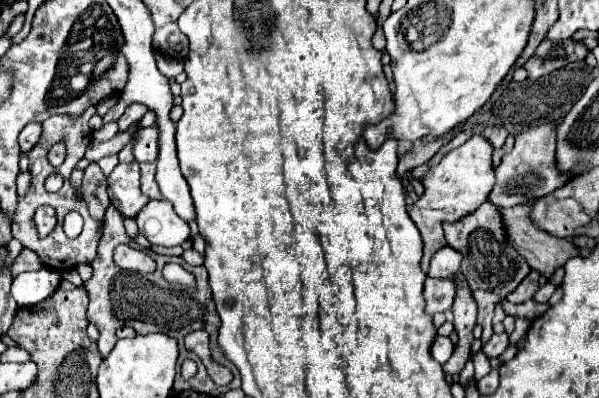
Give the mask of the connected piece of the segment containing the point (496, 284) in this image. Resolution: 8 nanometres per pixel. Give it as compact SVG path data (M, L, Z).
M490 202L480 204L480 208L474 214L464 216L460 222L444 224L448 246L462 252L462 274L472 288L474 300L478 304L478 324L484 328L482 332L482 344L486 344L492 336L492 316L494 306L500 304L516 286L530 274L528 262L510 246L508 234L502 222L502 214L496 206Z

